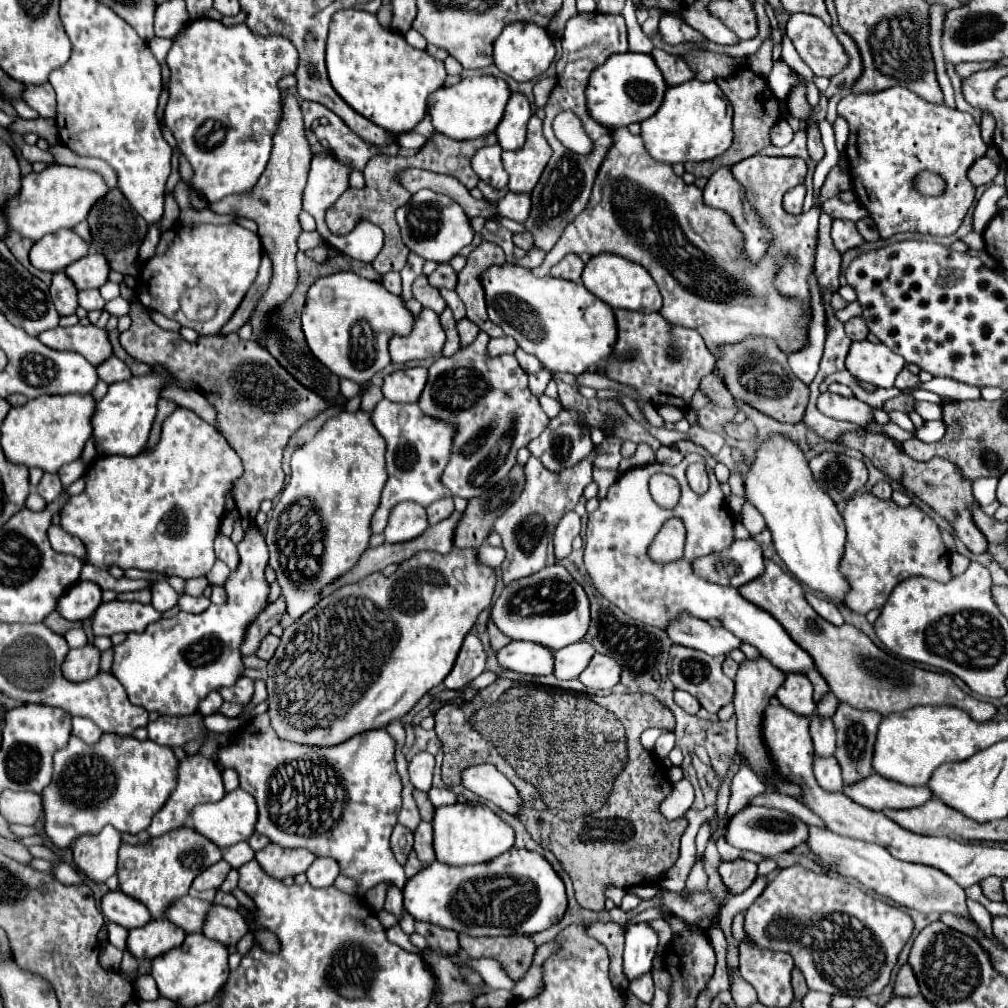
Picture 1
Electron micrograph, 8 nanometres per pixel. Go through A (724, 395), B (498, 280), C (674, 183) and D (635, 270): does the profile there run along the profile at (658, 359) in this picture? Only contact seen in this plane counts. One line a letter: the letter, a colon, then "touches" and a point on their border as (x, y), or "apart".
A: touches (703, 377)
B: touches (616, 333)
C: touches (692, 329)
D: touches (635, 310)

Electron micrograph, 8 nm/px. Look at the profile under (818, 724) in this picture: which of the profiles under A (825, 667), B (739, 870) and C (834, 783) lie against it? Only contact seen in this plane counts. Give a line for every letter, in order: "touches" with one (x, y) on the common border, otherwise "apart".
A: apart
B: apart
C: touches (823, 757)

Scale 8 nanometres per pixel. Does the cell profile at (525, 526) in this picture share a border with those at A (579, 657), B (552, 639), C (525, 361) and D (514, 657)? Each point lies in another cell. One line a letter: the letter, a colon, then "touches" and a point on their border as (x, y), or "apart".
A: apart
B: touches (531, 574)
C: apart
D: apart

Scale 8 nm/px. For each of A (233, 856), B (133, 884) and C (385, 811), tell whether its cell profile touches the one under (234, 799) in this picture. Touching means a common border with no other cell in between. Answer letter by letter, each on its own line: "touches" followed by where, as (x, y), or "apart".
A: touches (235, 844)
B: touches (205, 836)
C: touches (255, 802)

